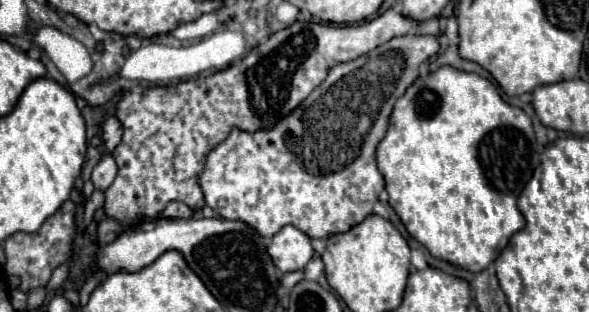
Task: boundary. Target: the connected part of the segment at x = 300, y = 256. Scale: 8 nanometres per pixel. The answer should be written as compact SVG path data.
M285 225L267 243L267 253L271 255L275 267L279 267L285 273L303 269L313 257L313 247L311 239L305 233L301 233L293 225Z

